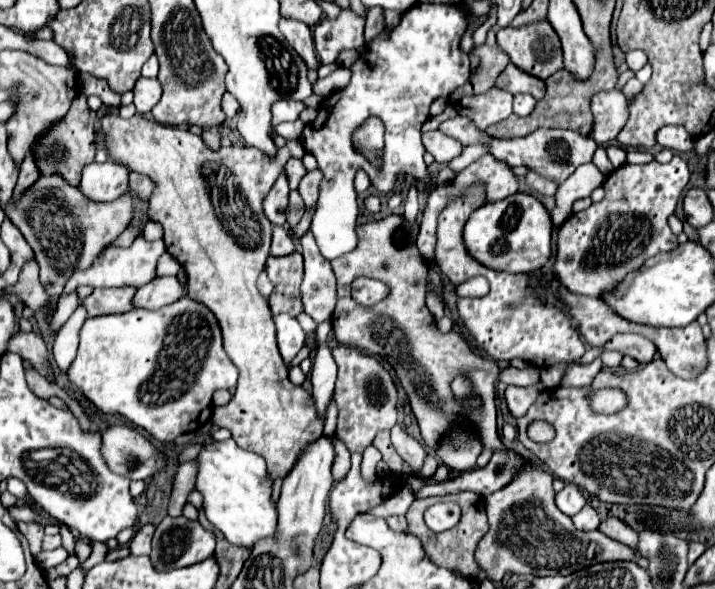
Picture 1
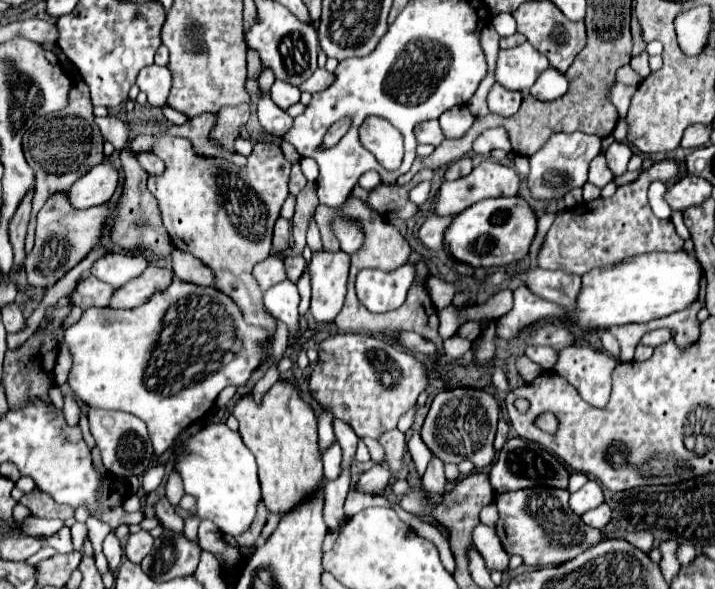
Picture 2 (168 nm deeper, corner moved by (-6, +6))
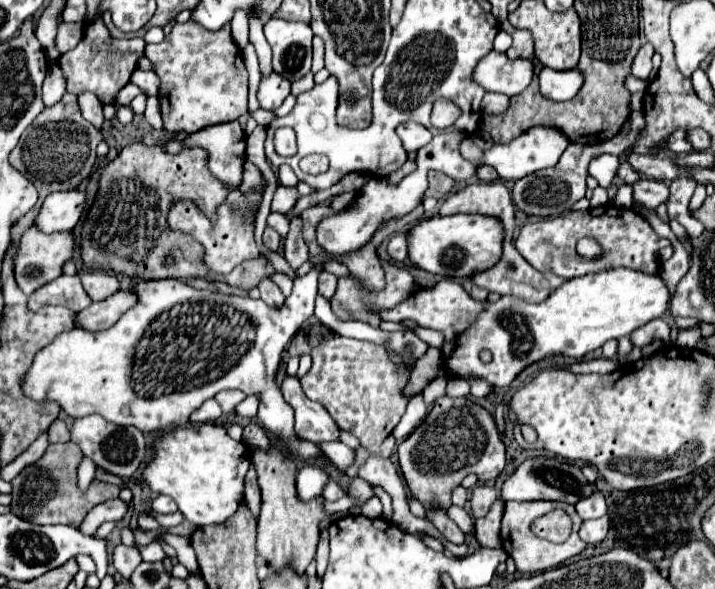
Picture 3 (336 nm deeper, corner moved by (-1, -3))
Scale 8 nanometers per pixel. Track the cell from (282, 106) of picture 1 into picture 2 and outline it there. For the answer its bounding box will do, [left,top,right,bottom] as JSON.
[270,80,300,110]

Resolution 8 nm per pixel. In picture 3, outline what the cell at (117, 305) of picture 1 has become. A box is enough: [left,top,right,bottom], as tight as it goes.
[29,275,91,313]

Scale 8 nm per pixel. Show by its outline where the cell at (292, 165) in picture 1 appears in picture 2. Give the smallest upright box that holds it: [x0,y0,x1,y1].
[290,164,306,194]

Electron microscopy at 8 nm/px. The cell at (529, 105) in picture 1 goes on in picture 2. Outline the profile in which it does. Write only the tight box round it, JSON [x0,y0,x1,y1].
[530,68,568,100]

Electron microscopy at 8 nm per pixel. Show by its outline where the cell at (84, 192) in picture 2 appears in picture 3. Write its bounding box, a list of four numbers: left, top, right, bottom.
[33,191,85,233]

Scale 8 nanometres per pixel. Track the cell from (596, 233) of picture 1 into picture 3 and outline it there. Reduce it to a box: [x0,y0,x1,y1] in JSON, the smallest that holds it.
[515,205,671,279]

